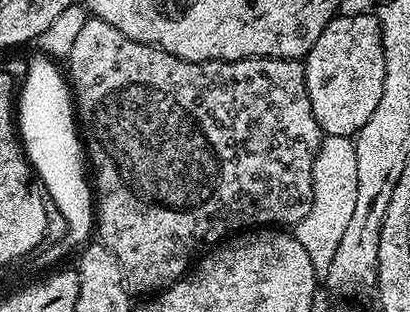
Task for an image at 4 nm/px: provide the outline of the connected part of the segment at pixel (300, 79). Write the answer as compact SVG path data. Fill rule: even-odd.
M87 19L84 28L73 41L73 50L65 57L65 72L71 85L77 127L93 177L93 216L97 221L97 236L118 258L128 293L158 293L184 275L200 253L218 245L232 234L255 230L260 226L293 226L301 222L305 214L309 214L309 206L313 206L313 162L324 135L317 126L317 118L313 118L313 106L309 106L309 90L303 65L302 59L278 60L267 56L255 56L251 60L189 62L153 44L131 40L121 34L117 26L109 26L109 22Z

